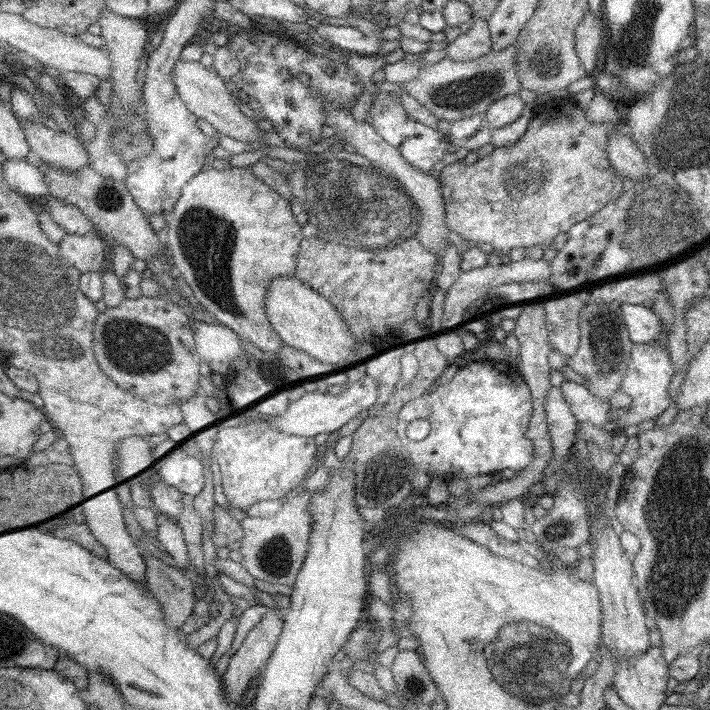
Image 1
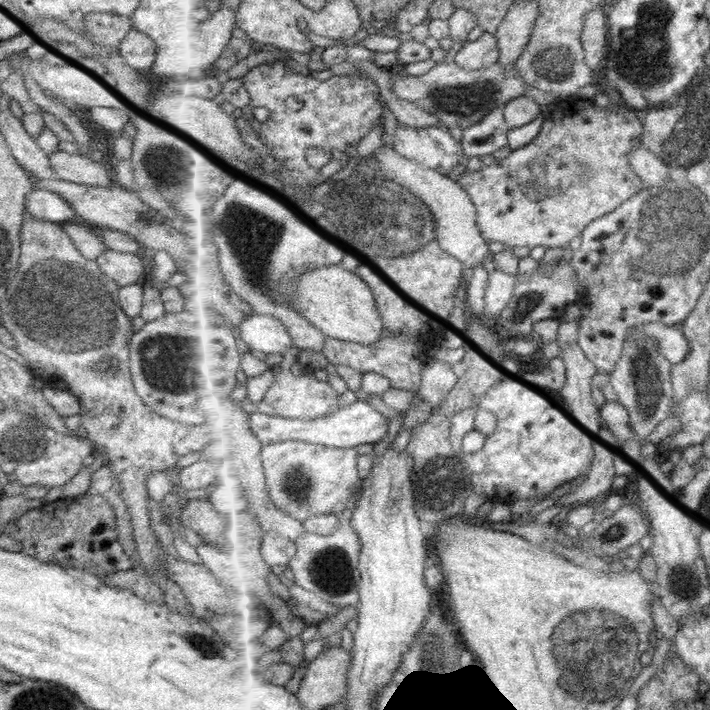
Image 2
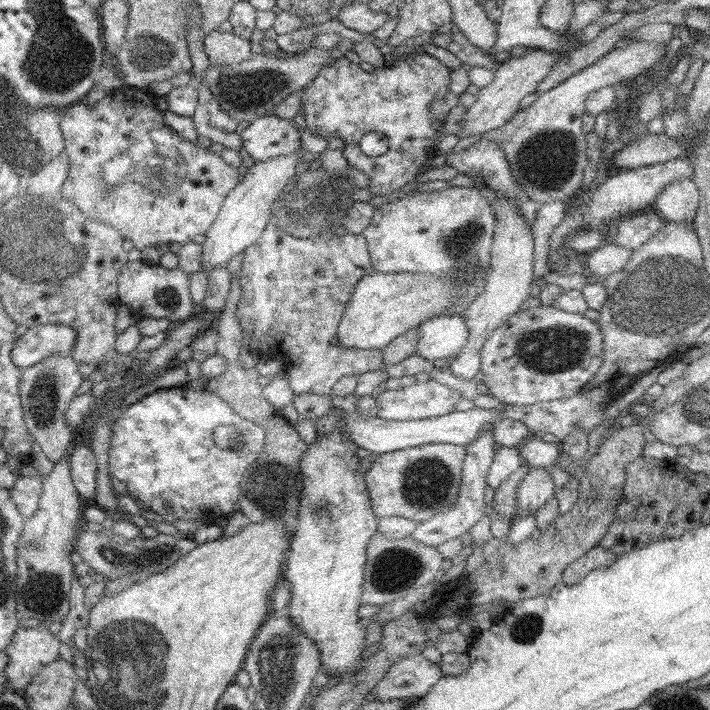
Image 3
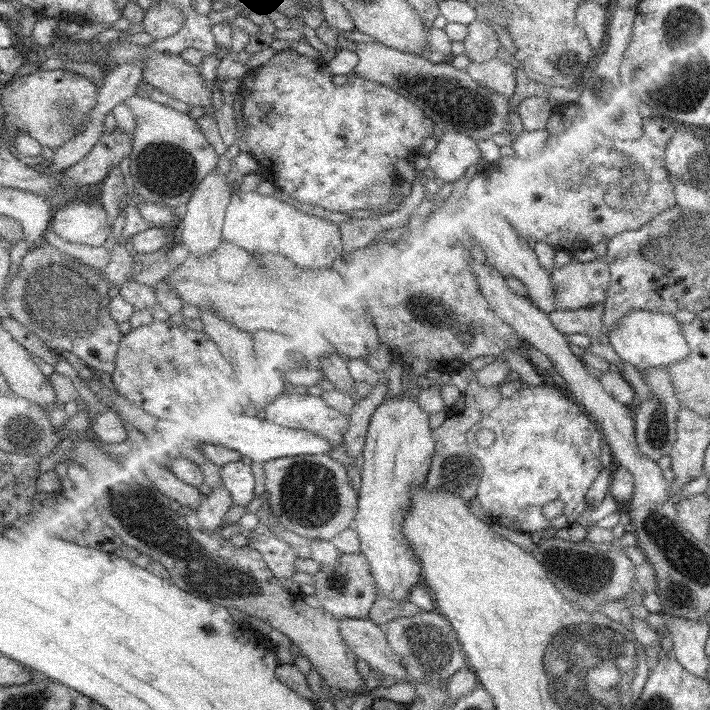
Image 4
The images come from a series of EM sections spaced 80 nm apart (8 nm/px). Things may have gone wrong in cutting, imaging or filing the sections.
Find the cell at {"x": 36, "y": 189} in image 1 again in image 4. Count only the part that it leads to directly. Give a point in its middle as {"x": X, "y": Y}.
{"x": 36, "y": 213}

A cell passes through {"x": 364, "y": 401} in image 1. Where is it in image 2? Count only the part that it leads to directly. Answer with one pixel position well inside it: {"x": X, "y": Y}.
{"x": 362, "y": 424}

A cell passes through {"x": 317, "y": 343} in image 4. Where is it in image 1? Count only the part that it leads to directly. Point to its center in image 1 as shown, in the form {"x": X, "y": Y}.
{"x": 213, "y": 341}

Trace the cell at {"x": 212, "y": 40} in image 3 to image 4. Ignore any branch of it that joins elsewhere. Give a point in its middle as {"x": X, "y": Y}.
{"x": 495, "y": 76}

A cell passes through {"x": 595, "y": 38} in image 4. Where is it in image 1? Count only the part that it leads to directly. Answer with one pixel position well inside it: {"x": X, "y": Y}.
{"x": 590, "y": 35}

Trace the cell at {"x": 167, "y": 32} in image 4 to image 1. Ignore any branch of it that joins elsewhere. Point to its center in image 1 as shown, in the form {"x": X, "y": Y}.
{"x": 123, "y": 0}

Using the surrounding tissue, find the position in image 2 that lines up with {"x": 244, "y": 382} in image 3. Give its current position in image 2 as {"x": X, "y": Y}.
{"x": 470, "y": 369}

